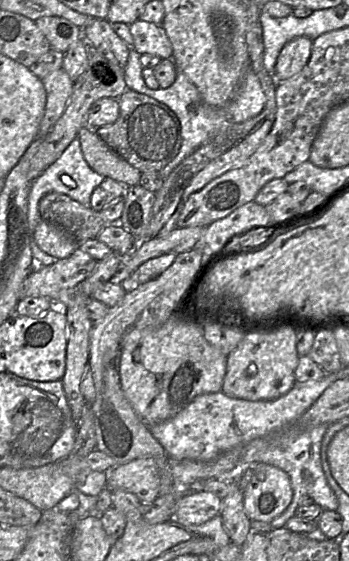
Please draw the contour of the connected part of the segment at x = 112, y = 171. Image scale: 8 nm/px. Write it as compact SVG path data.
M80 129L78 139L84 159L96 173L126 187L139 184L141 172L112 150L93 129Z

